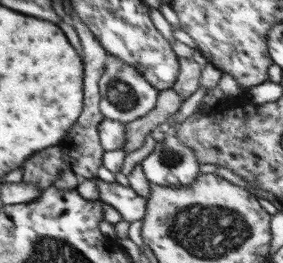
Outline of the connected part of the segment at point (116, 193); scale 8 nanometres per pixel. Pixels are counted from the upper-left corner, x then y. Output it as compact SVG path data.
M97 177L92 181L95 181L99 191L98 200L109 203L121 215L121 220L131 223L143 218L146 198L116 182L107 183Z

